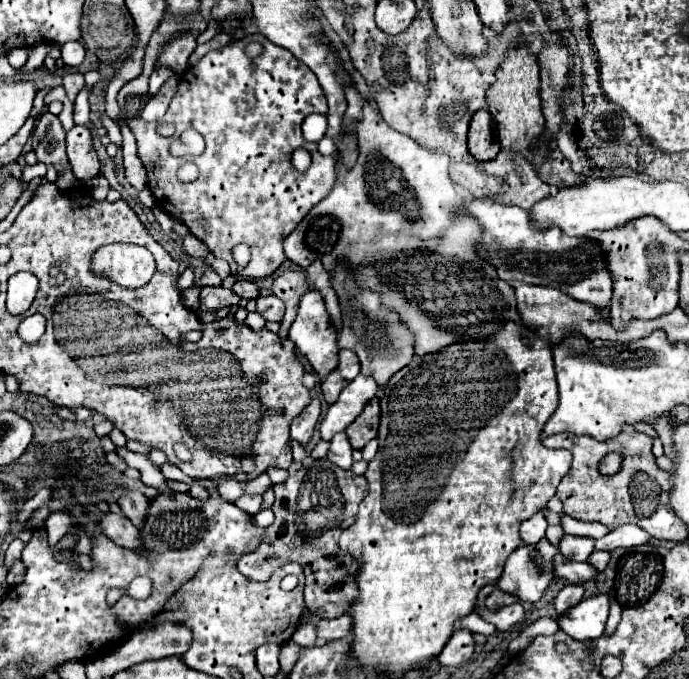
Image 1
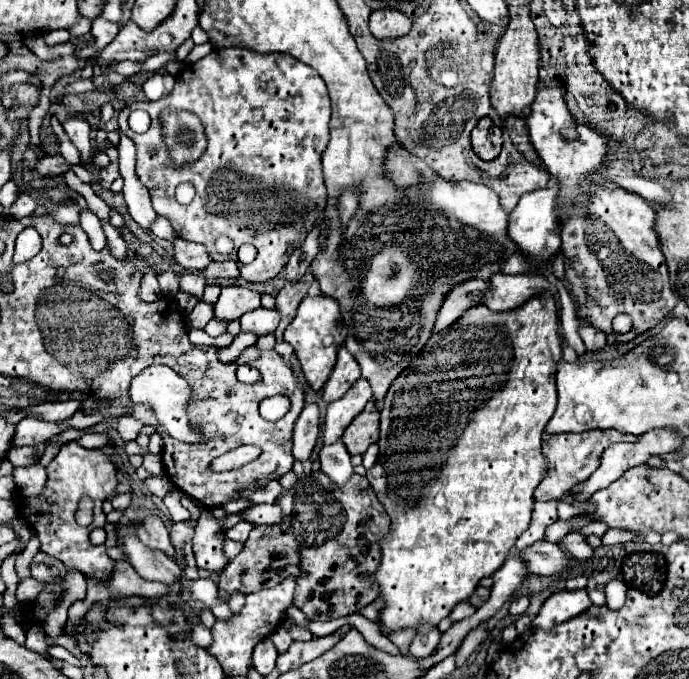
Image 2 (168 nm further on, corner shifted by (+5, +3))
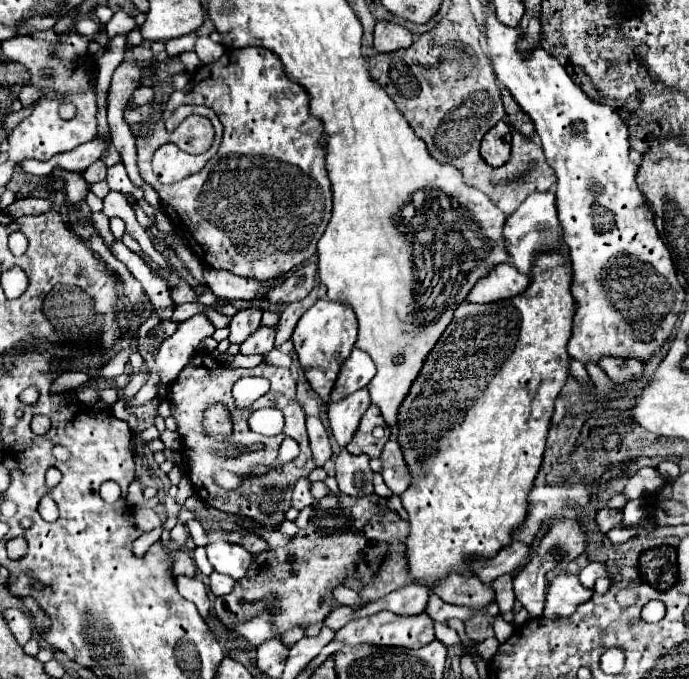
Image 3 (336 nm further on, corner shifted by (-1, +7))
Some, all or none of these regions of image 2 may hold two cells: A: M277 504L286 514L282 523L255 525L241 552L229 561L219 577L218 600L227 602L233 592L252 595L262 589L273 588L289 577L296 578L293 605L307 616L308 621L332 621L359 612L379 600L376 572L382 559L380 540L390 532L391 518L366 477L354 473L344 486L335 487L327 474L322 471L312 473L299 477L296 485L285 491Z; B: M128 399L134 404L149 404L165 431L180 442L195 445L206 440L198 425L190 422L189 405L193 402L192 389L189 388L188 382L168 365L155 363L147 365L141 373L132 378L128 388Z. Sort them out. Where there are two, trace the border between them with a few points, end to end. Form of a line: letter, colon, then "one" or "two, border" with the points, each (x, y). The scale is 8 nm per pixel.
A: one
B: one

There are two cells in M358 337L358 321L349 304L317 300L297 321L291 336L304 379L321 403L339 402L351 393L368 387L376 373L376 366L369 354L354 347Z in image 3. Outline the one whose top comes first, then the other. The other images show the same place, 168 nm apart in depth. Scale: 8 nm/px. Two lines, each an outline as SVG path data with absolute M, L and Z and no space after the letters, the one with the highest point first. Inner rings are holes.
M317 300L311 308L303 313L297 321L291 336L304 379L311 391L318 396L321 403L330 403L331 391L337 381L342 362L353 351L358 337L358 321L353 308L349 304L336 301Z
M354 347L348 358L342 362L337 381L331 391L330 402L339 402L351 393L368 387L376 373L376 366L369 354Z

